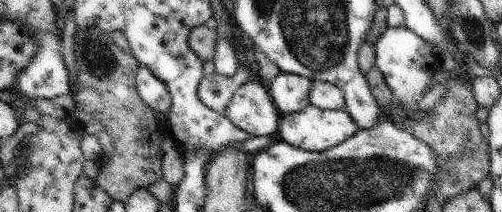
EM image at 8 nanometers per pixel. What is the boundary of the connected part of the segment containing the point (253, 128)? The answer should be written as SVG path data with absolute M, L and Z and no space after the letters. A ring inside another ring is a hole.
M260 79L242 85L227 106L225 116L251 137L276 138L281 113Z

